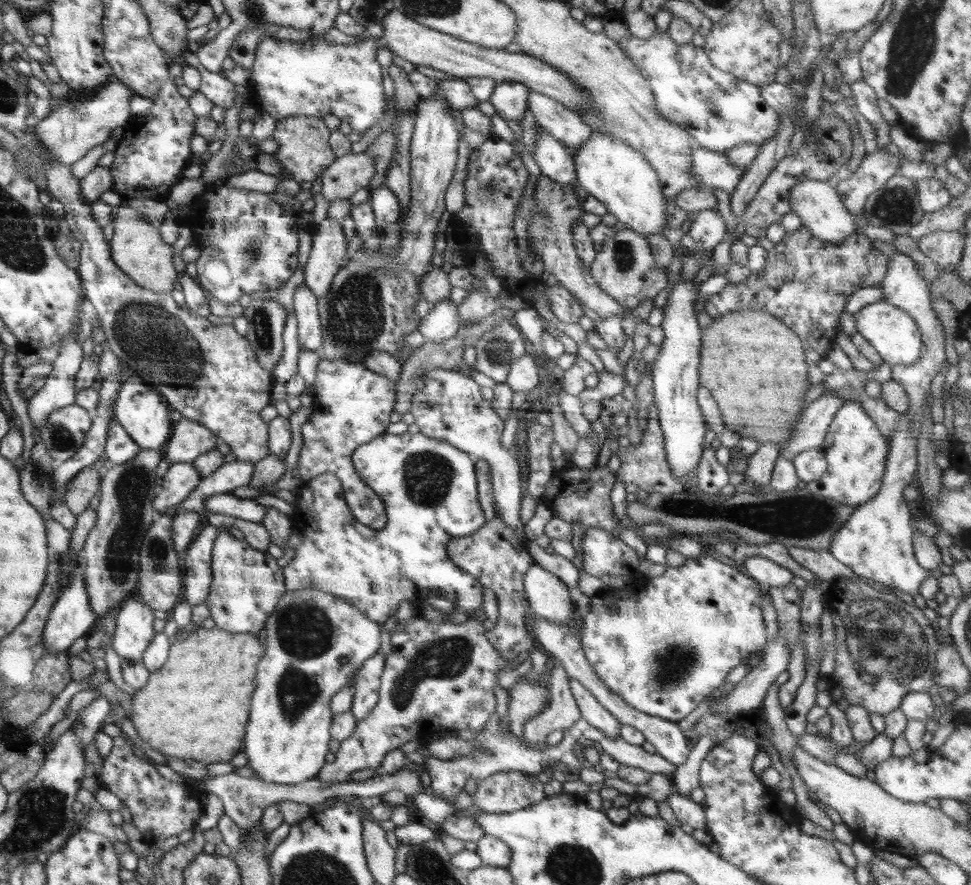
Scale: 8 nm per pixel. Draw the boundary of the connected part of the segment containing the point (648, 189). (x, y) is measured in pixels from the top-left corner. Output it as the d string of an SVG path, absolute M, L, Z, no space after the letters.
M597 131L592 132L592 135L578 147L578 151L571 153L576 166L577 186L584 188L588 194L602 202L608 213L614 215L618 222L628 226L632 232L636 232L642 237L650 234L664 234L664 230L668 230L664 228L667 198L662 194L662 187L655 170L648 164L642 153L618 137Z

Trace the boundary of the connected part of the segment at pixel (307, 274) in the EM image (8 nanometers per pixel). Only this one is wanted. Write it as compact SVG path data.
M322 220L316 227L310 257L306 266L304 266L304 284L316 295L316 300L326 295L326 291L330 289L334 276L345 266L344 257L347 250L348 244L341 224L332 220Z

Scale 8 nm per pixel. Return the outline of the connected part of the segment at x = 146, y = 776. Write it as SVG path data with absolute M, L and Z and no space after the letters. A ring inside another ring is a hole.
M123 738L113 739L111 754L104 759L102 772L97 778L105 787L128 806L134 825L145 840L153 842L178 836L186 830L197 830L203 813L203 806L194 798L192 791L181 784L169 781L157 772L156 768L133 754L133 748Z

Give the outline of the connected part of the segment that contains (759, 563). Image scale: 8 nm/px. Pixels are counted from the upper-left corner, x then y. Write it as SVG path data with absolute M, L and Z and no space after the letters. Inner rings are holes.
M759 555L746 558L742 570L765 588L786 586L786 584L790 584L792 578L794 578L794 573L790 570Z

